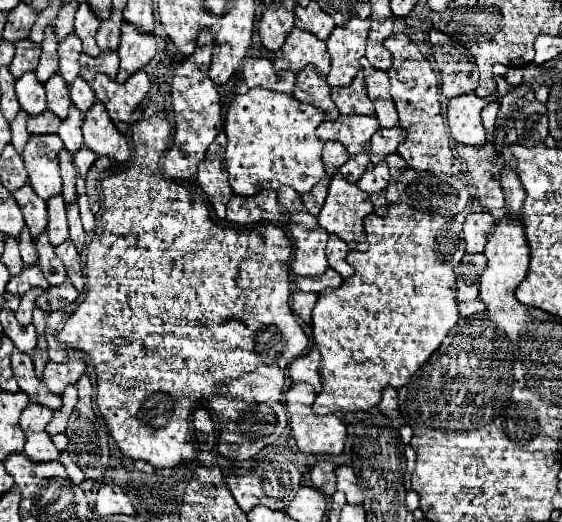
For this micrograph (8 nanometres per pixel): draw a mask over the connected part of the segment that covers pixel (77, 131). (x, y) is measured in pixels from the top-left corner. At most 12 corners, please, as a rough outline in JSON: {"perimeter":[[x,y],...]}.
{"perimeter":[[69,107],[57,133],[71,153],[83,147],[81,113]]}

